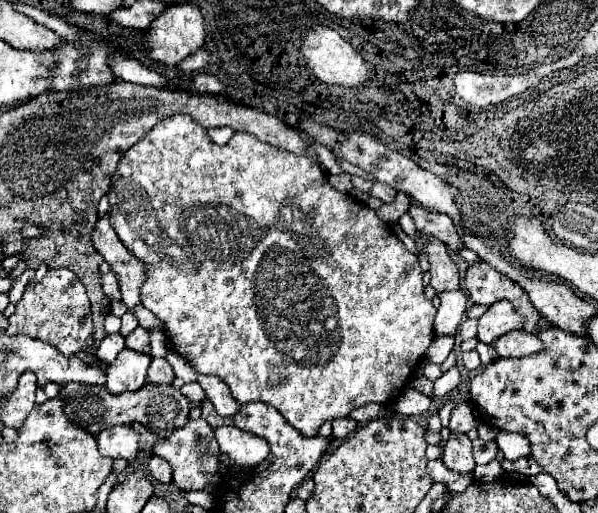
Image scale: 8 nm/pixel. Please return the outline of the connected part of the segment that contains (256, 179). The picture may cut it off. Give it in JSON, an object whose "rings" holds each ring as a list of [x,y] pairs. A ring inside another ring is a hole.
{"rings":[[[175,114],[159,120],[143,140],[125,152],[113,176],[109,204],[109,218],[117,236],[125,248],[147,266],[147,280],[141,286],[141,304],[165,324],[173,350],[199,374],[219,376],[237,402],[267,402],[303,436],[317,436],[323,422],[347,418],[355,408],[369,402],[393,402],[403,392],[407,380],[419,368],[433,342],[433,320],[437,310],[423,292],[423,270],[417,254],[409,252],[403,242],[389,232],[389,224],[379,220],[375,210],[353,200],[351,194],[341,194],[331,188],[327,174],[311,156],[279,150],[245,132],[235,132],[225,146],[217,146],[209,140],[205,128],[191,116]]]}

